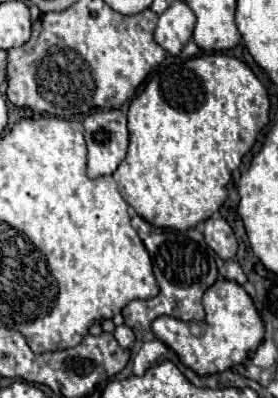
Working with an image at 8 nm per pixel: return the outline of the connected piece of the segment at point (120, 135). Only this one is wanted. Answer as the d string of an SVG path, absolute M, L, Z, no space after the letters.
M119 109L95 111L83 121L87 141L87 175L91 179L111 175L127 155L127 117Z

